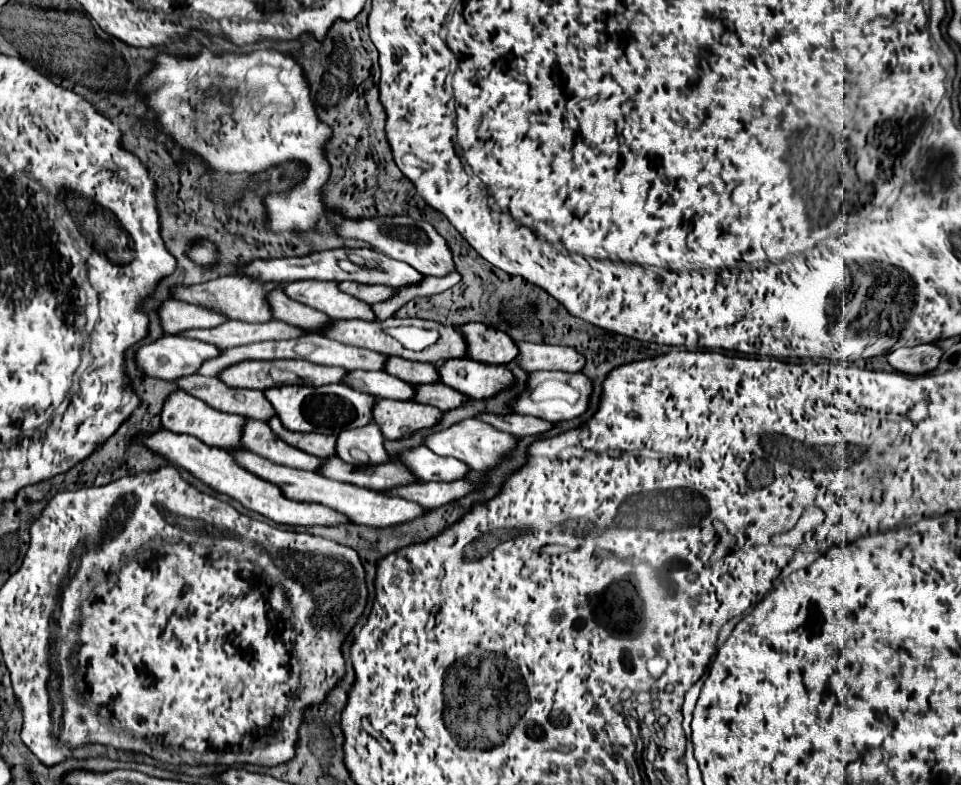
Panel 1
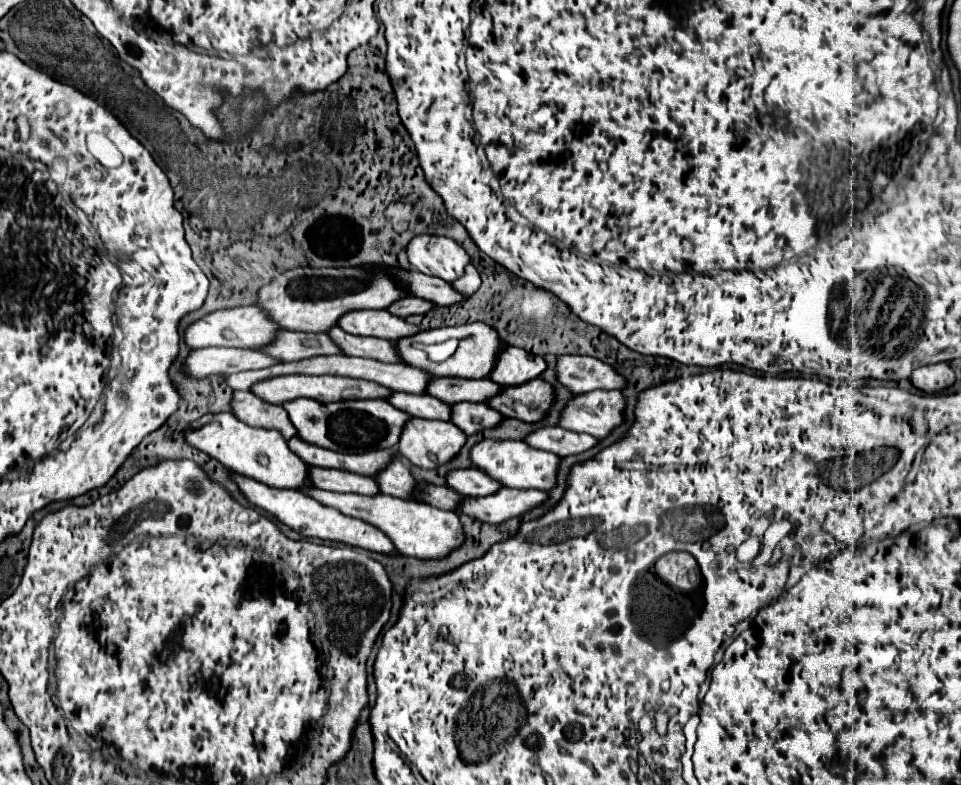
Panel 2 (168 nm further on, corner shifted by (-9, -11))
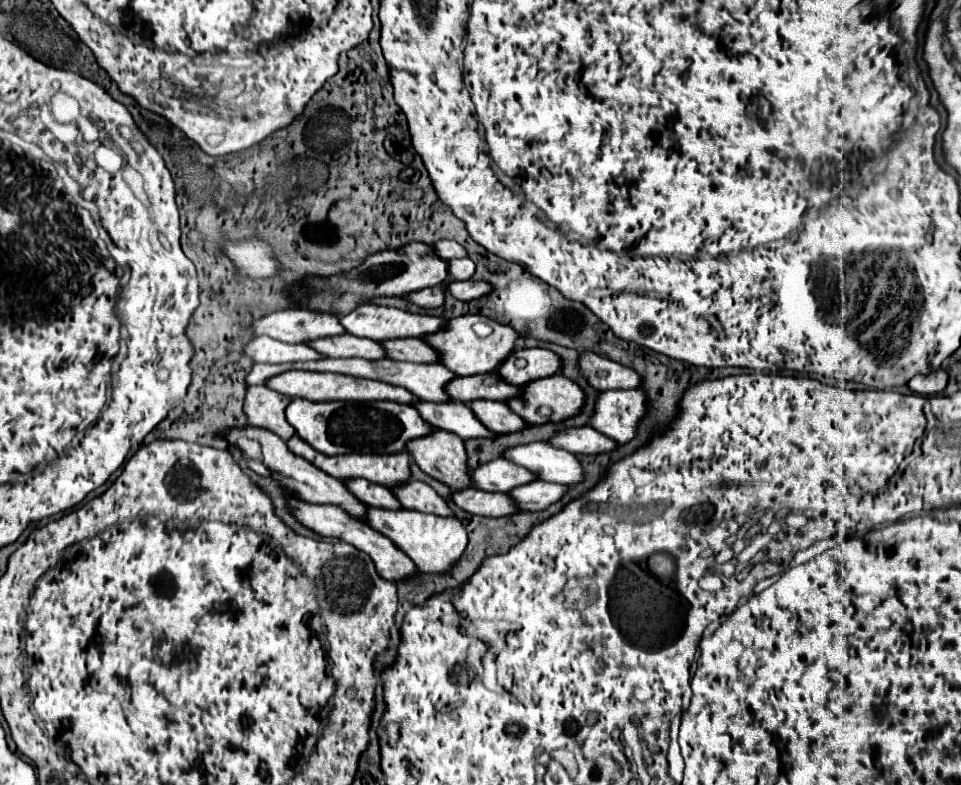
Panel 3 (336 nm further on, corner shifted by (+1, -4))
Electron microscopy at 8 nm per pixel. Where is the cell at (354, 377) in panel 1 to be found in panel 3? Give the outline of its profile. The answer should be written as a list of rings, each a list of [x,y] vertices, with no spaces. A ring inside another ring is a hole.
[[[421,401],[421,405],[413,405],[413,407],[435,429],[445,429],[449,433],[457,433],[463,441],[497,437],[497,433],[489,431],[465,403],[453,401],[453,405],[433,405],[431,401]]]

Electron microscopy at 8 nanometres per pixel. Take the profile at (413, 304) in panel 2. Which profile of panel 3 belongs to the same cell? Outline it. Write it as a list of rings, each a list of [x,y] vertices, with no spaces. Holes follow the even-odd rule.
[[[427,287],[427,289],[421,289],[421,291],[415,291],[407,297],[411,303],[419,305],[419,307],[425,307],[425,309],[435,309],[435,307],[441,307],[443,301],[445,301],[445,295],[441,291],[441,287]]]

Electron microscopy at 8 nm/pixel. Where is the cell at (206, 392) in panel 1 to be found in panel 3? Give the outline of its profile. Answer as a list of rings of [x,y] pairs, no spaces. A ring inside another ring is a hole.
[[[267,385],[249,387],[243,411],[249,419],[249,425],[269,429],[279,435],[283,441],[289,441],[295,435],[295,429],[285,419],[285,407],[289,397],[269,389]]]

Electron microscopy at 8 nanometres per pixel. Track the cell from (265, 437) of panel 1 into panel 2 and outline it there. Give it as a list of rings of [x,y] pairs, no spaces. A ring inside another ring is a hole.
[[[309,466],[307,476],[313,486],[323,488],[323,490],[355,492],[355,494],[365,494],[365,496],[373,496],[375,492],[379,492],[371,476],[361,476],[353,472],[335,470],[335,468],[319,468],[319,466]]]

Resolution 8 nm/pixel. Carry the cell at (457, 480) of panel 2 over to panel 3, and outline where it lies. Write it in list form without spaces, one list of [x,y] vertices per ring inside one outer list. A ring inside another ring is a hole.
[[[499,457],[495,461],[481,465],[479,469],[471,471],[471,477],[473,477],[473,483],[477,489],[501,491],[501,493],[509,493],[519,485],[527,485],[527,483],[539,479],[535,473],[527,471],[525,467],[515,465],[513,461],[509,461],[505,457]]]

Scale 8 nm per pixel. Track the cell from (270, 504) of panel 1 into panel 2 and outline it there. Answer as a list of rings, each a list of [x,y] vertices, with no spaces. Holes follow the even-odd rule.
[[[229,472],[231,482],[235,482],[235,486],[239,488],[239,492],[247,498],[249,504],[265,510],[267,514],[275,516],[281,524],[287,524],[289,528],[293,528],[295,532],[299,532],[305,538],[321,538],[321,540],[333,540],[333,542],[343,542],[349,546],[359,546],[365,550],[373,550],[373,552],[383,552],[383,554],[397,554],[395,546],[391,544],[391,540],[387,540],[387,536],[383,536],[383,532],[379,532],[375,526],[351,518],[351,516],[343,516],[339,510],[335,508],[327,508],[323,504],[319,504],[317,500],[311,500],[307,496],[301,496],[299,490],[289,490],[289,488],[273,488],[267,484],[261,484],[249,476],[237,474],[237,472]]]

